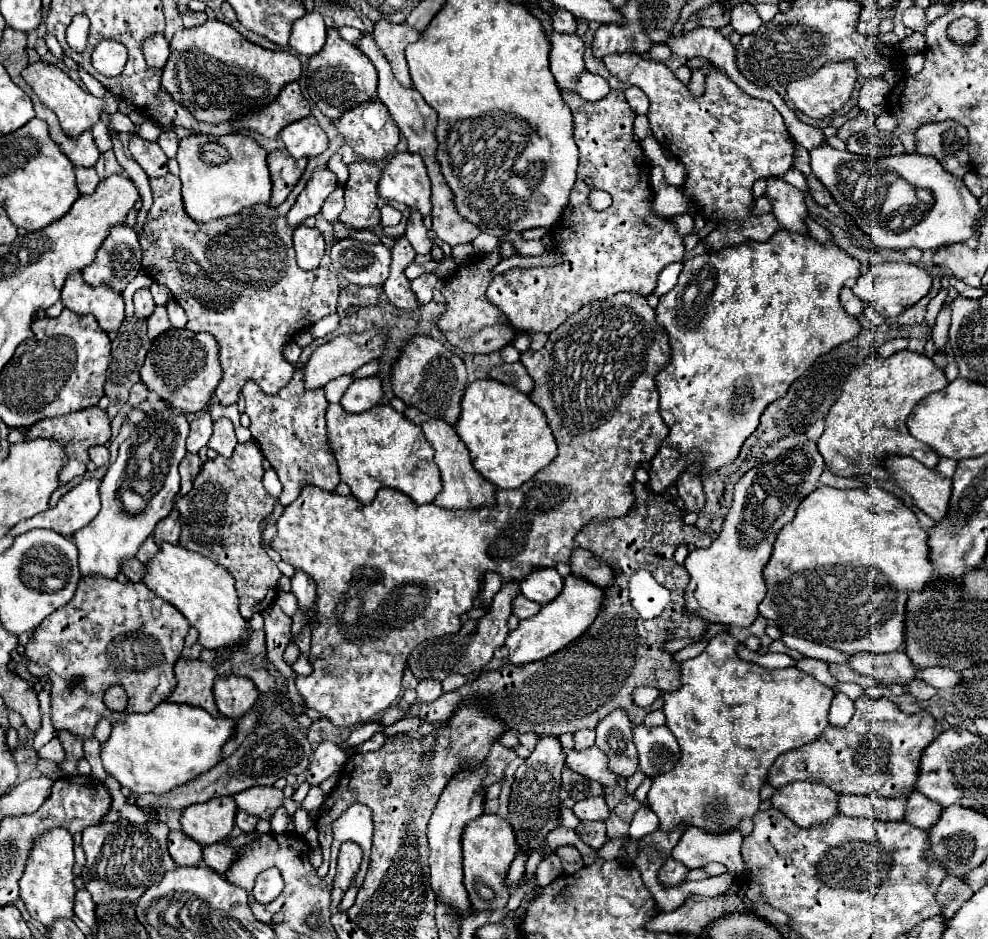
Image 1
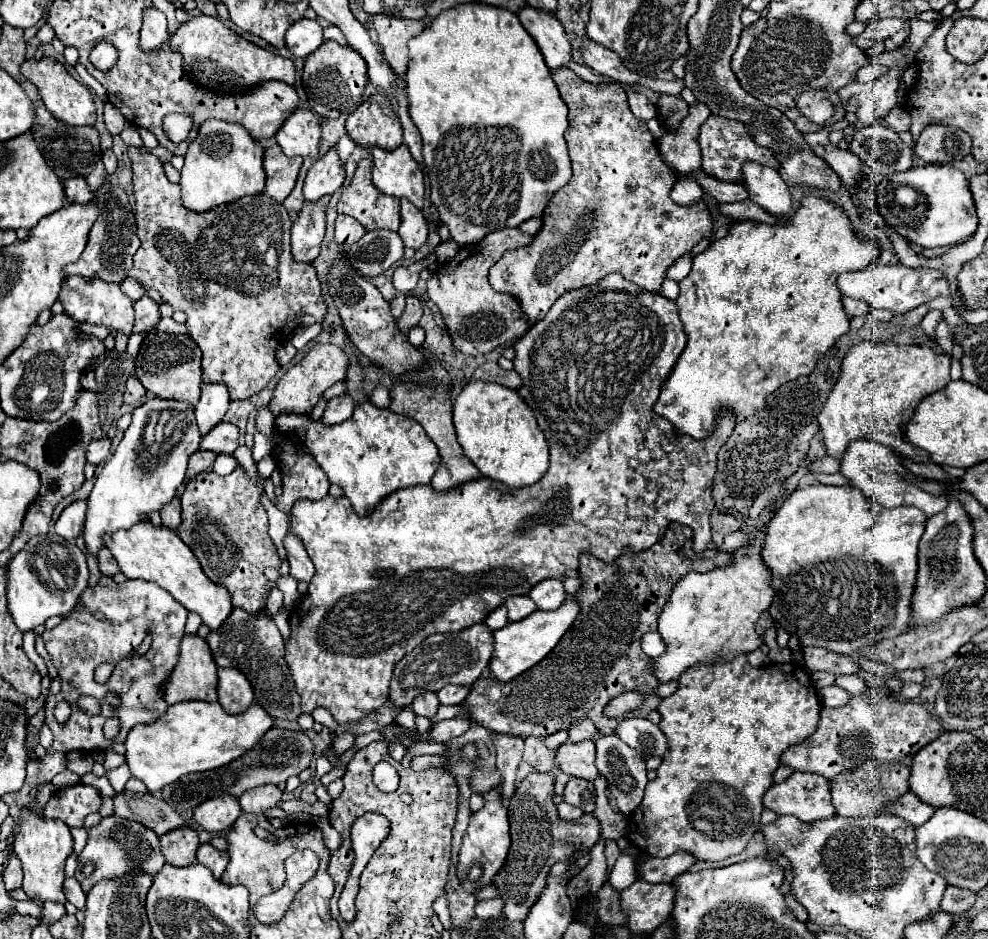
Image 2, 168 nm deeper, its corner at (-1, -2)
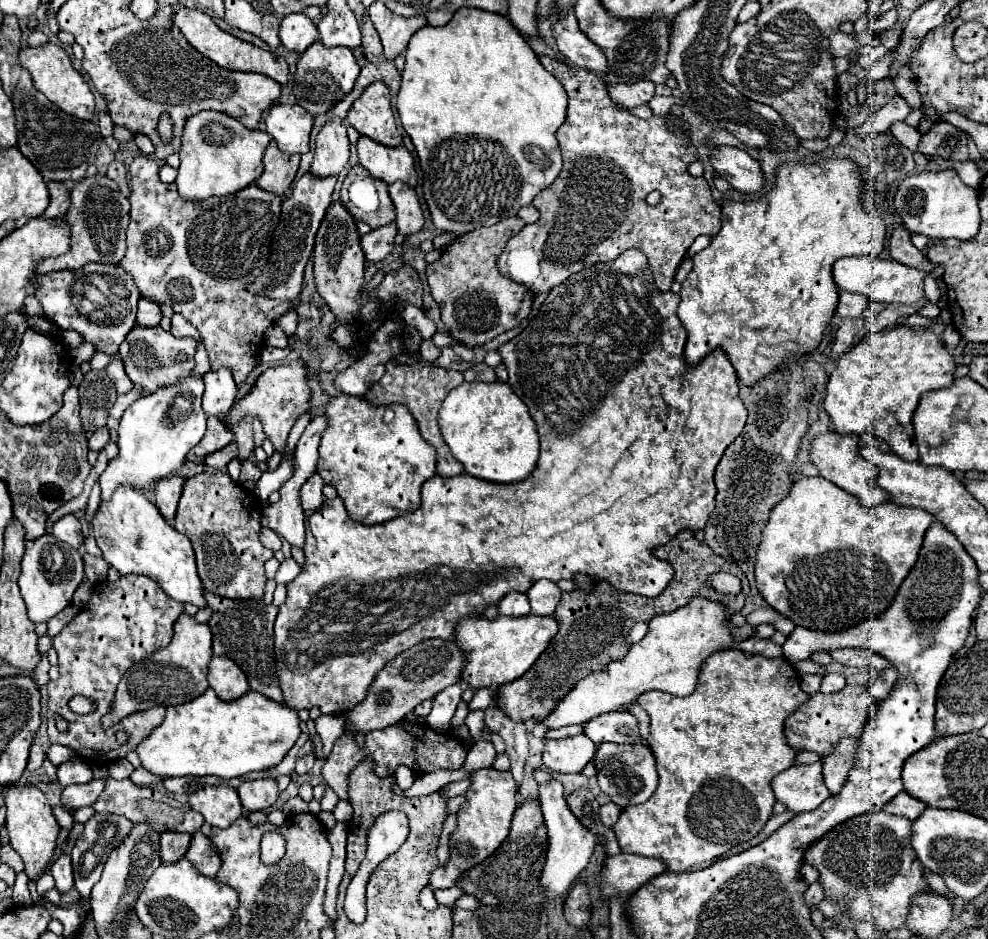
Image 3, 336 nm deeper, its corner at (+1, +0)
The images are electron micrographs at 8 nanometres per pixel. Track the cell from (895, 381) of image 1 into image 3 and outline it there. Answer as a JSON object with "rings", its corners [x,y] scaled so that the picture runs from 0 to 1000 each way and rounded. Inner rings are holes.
{"rings":[[[906,347],[900,354],[884,354],[878,356],[867,368],[863,368],[859,375],[855,375],[849,383],[845,394],[839,398],[837,407],[837,422],[833,426],[833,435],[839,441],[845,460],[849,462],[873,462],[882,460],[888,466],[896,469],[900,477],[910,483],[916,490],[928,490],[928,473],[924,464],[924,452],[922,443],[930,430],[930,424],[936,417],[959,413],[967,405],[969,388],[965,379],[959,375],[959,371],[952,366],[952,362],[940,351],[940,349],[916,349]]]}

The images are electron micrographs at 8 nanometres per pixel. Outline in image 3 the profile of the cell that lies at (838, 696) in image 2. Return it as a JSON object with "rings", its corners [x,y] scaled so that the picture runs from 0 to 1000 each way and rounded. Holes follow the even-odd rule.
{"rings":[[[839,716],[833,720],[831,724],[831,737],[833,739],[843,739],[843,737],[849,737],[851,733],[855,731],[855,722],[847,716]]]}

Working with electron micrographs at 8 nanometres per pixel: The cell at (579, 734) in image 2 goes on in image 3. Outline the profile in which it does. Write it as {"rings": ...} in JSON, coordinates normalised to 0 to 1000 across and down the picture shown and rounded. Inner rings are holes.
{"rings":[[[712,637],[699,639],[699,643],[679,652],[663,656],[657,662],[657,673],[653,679],[637,690],[631,703],[616,705],[614,711],[606,716],[598,716],[586,728],[582,728],[570,745],[556,758],[550,767],[554,775],[568,775],[576,771],[590,771],[606,760],[624,756],[631,750],[639,750],[647,739],[655,735],[669,735],[683,741],[695,741],[703,735],[707,711],[712,703],[730,692],[744,686],[740,673],[736,671],[736,654],[734,647],[726,641],[718,641]]]}

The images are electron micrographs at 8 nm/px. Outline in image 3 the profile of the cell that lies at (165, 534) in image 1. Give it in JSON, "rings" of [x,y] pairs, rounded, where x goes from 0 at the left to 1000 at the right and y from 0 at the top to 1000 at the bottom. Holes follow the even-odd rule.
{"rings":[[[173,507],[173,509],[165,509],[159,513],[157,518],[157,539],[161,541],[161,545],[173,556],[179,543],[179,535],[183,530],[185,524],[185,515],[187,515],[189,507]]]}

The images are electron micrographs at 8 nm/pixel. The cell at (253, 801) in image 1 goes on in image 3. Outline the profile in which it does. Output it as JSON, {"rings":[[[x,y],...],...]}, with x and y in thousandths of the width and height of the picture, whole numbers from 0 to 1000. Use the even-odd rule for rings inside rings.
{"rings":[[[264,829],[264,831],[248,831],[242,839],[242,850],[248,865],[270,863],[280,854],[282,839],[278,829]]]}

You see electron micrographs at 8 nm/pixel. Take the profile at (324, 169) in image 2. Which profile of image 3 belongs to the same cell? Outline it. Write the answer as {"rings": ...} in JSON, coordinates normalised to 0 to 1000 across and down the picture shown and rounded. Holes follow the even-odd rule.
{"rings":[[[343,126],[331,130],[319,149],[319,168],[315,183],[321,187],[343,185],[353,170],[353,147],[351,136]]]}

